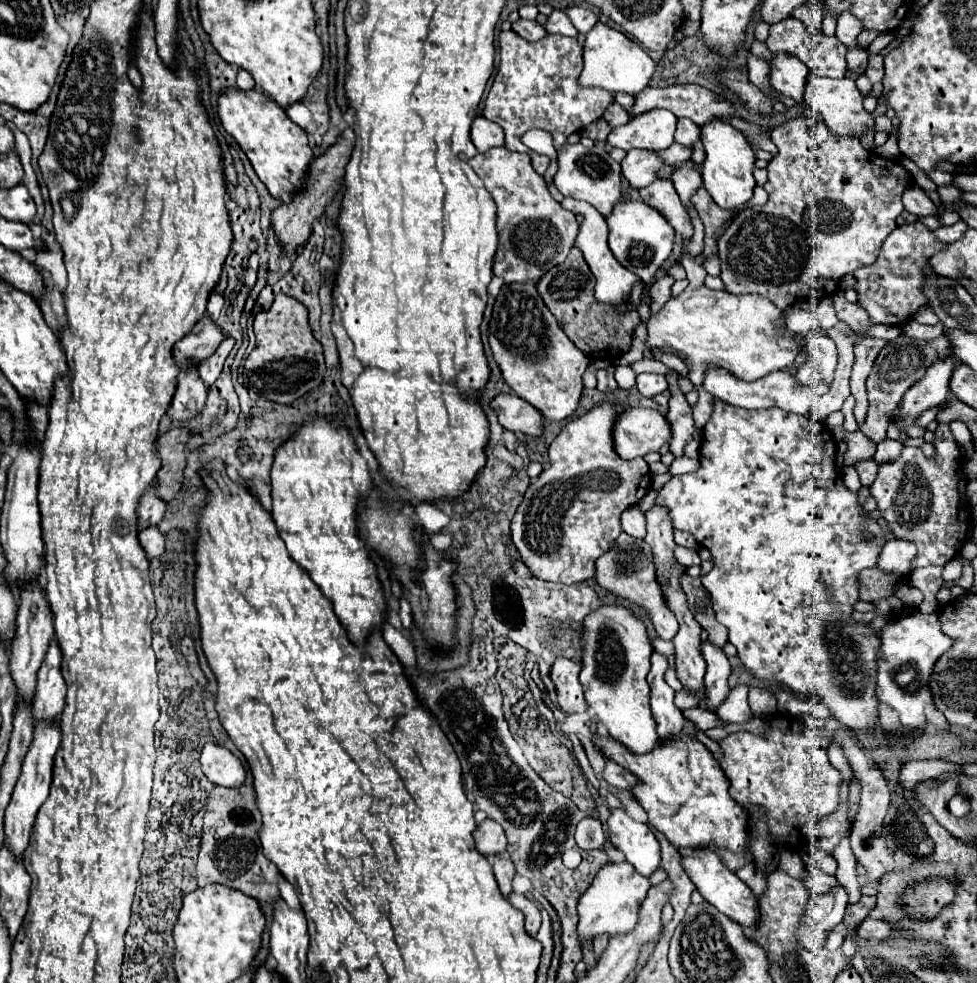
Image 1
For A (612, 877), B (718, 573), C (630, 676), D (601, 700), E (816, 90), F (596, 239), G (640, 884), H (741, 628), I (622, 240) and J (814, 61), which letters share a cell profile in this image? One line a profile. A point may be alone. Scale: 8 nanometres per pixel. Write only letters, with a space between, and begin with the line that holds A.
A G
B H
C D
E
F
I
J

